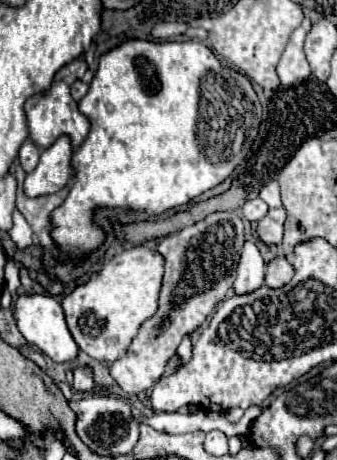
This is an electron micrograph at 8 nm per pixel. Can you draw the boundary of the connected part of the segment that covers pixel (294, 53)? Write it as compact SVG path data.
M305 17L305 21L291 33L285 53L281 55L281 61L277 65L277 77L279 77L281 85L285 85L285 87L301 83L301 81L309 79L309 75L311 75L309 63L303 53L305 35L309 33L309 29L311 29L311 21Z

